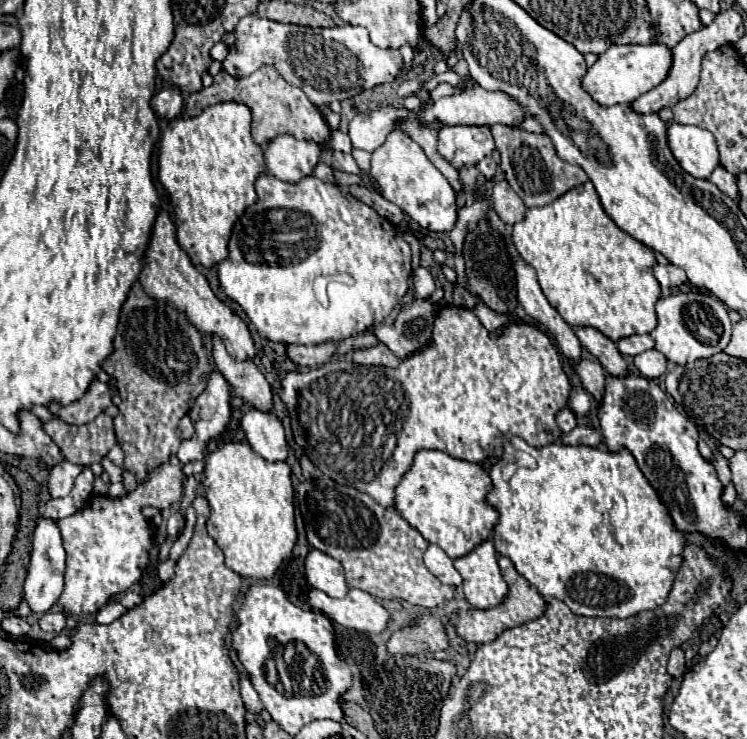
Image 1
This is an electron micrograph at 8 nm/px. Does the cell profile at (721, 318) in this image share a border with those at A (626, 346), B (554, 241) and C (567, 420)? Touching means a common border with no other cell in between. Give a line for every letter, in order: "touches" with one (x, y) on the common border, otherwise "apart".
A: touches (653, 340)
B: touches (655, 314)
C: apart

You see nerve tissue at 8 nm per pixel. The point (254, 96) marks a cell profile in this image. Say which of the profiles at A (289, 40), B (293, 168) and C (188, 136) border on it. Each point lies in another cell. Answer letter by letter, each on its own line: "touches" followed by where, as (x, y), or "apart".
A: touches (278, 73)
B: touches (296, 139)
C: touches (237, 102)

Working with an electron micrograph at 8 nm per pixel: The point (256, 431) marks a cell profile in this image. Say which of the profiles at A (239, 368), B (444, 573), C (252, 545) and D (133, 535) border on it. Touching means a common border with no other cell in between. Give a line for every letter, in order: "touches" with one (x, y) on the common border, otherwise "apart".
A: touches (259, 410)
B: apart
C: touches (260, 455)
D: apart

